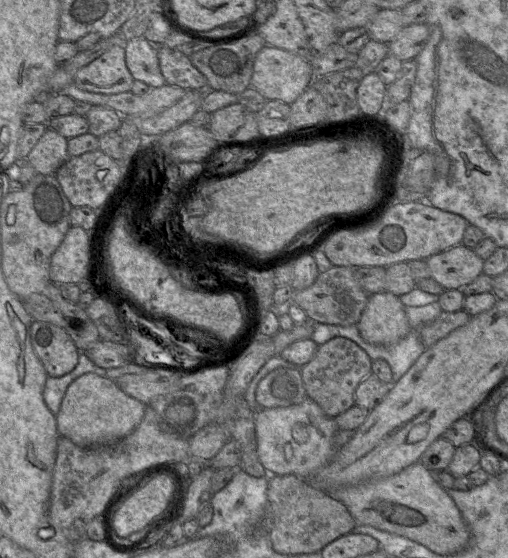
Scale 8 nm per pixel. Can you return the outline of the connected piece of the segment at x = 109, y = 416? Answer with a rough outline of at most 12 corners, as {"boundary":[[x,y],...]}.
{"boundary":[[86,373],[69,385],[59,436],[100,448],[131,434],[146,405]]}

